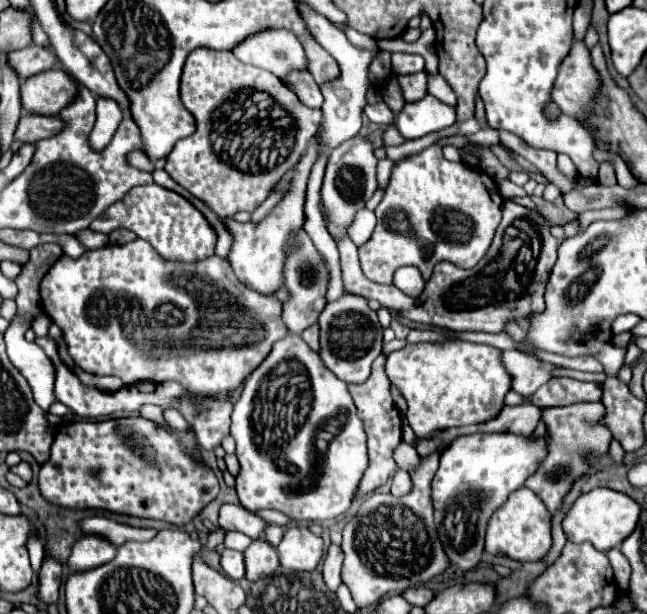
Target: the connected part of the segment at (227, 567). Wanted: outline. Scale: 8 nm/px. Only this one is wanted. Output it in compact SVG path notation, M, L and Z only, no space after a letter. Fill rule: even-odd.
M225 549L225 551L221 553L221 567L223 567L223 571L225 571L225 575L227 575L229 579L233 579L233 581L243 579L243 575L245 575L243 553Z

